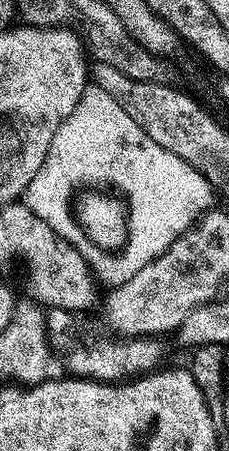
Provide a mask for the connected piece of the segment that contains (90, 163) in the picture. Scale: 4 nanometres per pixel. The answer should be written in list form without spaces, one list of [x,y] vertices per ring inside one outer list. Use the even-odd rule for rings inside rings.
[[[94,84],[88,85],[87,89],[83,91],[77,108],[73,108],[73,112],[69,112],[69,116],[61,124],[61,128],[57,128],[43,163],[47,165],[47,219],[45,219],[45,224],[49,224],[49,228],[53,228],[53,232],[57,232],[57,236],[61,236],[69,244],[73,244],[73,248],[77,248],[77,252],[81,252],[81,256],[91,265],[91,270],[96,274],[98,281],[103,284],[108,282],[108,287],[111,288],[125,284],[125,280],[133,280],[133,276],[137,276],[137,272],[141,272],[141,268],[145,268],[145,264],[157,260],[157,256],[164,254],[189,227],[194,226],[213,206],[211,183],[198,170],[192,169],[177,156],[173,156],[171,152],[161,148],[161,144],[157,144],[157,140],[149,137],[135,123],[133,116],[129,116],[129,112],[125,112],[125,108],[121,108],[121,104],[117,104],[117,100],[113,100],[113,96],[109,96],[109,92],[105,92],[100,86]],[[101,176],[109,176],[117,186],[121,186],[127,192],[127,196],[131,196],[131,242],[129,242],[125,254],[118,251],[111,253],[100,249],[86,229],[75,226],[71,222],[71,216],[67,210],[69,196],[81,184],[99,182]]]

